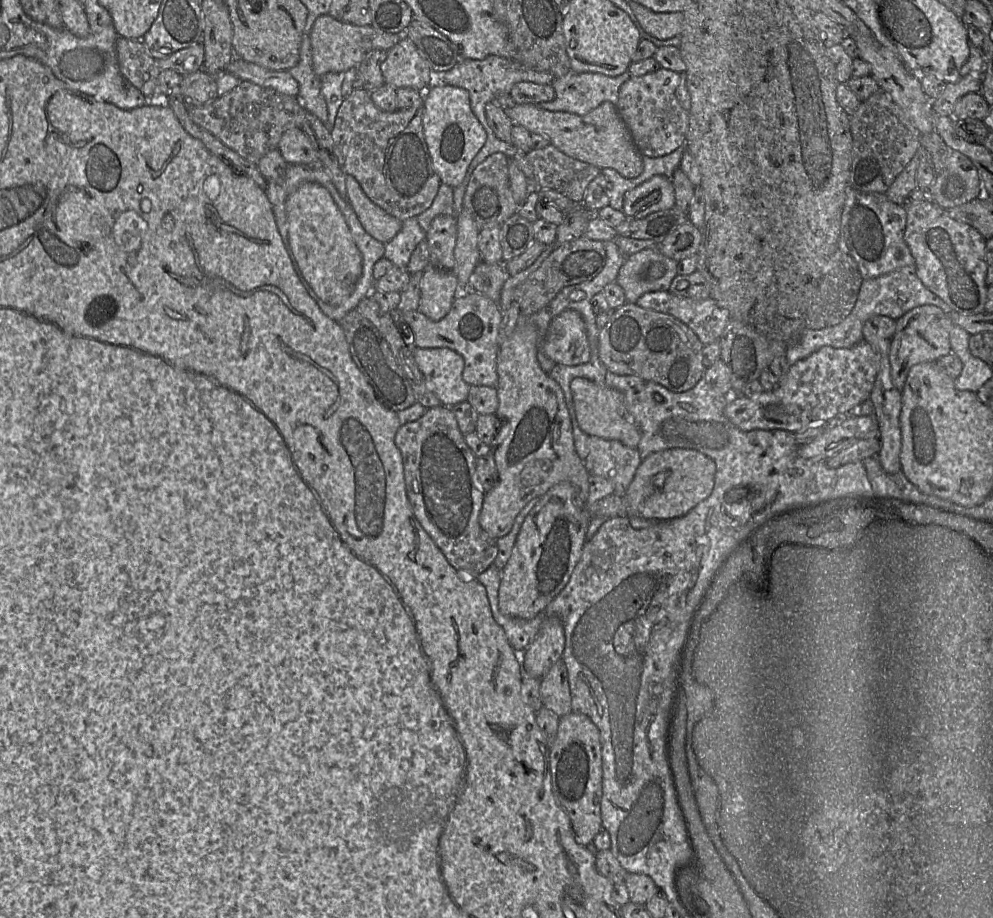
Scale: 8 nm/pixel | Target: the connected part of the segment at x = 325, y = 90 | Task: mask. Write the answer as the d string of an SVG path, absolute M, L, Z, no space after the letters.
M352 67L343 72L329 72L321 77L321 92L328 110L328 121L325 125L329 131L335 123L338 110L343 101L354 90L353 82L356 74L357 68Z

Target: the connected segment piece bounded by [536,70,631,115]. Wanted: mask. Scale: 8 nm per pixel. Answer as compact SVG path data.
M572 70L551 82L555 91L552 101L536 105L545 110L585 115L605 101L616 105L620 87L630 77L629 72L609 77L600 73L577 73Z

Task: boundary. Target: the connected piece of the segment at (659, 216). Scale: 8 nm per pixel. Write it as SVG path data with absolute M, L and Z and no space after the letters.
M677 205L674 207L649 214L642 219L628 219L617 226L618 236L633 239L648 239L661 243L680 225L690 222L688 214Z

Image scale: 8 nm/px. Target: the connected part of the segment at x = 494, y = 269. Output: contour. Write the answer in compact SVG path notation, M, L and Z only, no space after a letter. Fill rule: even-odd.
M481 261L469 277L469 287L472 291L499 302L502 288L508 278L504 263L488 264Z

